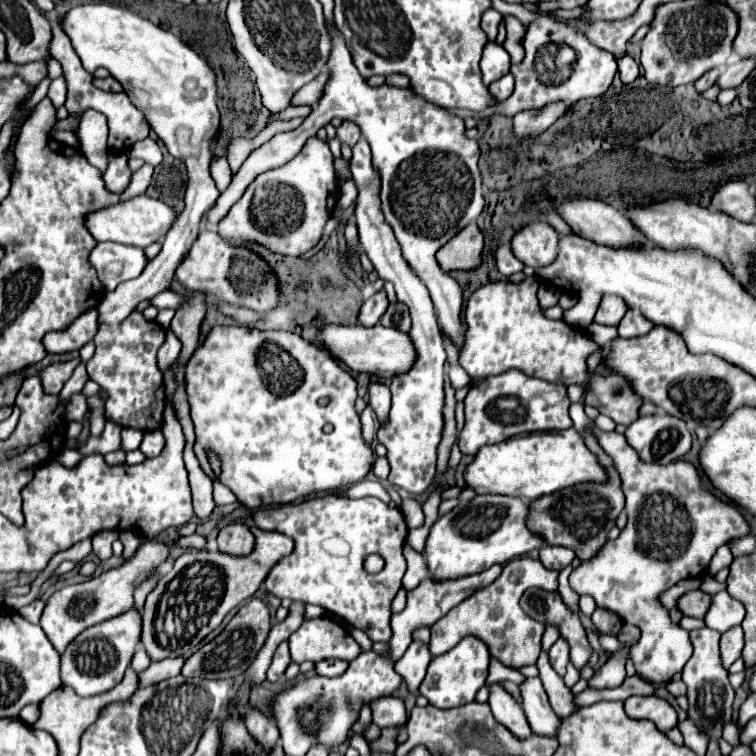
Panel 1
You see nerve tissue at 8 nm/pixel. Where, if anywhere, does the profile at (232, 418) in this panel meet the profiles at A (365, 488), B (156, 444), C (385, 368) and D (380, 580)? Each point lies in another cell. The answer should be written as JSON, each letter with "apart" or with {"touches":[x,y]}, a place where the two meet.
{"A":{"touches":[351,484]},"B":"apart","C":{"touches":[333,356]},"D":{"touches":[299,500]}}

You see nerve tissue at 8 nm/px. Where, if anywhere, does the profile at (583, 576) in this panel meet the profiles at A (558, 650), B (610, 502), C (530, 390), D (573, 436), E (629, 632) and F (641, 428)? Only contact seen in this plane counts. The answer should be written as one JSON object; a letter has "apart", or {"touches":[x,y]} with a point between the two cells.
{"A":"apart","B":{"touches":[612,465]},"C":{"touches":[569,415]},"D":{"touches":[577,431]},"E":{"touches":[639,631]},"F":{"touches":[643,459]}}

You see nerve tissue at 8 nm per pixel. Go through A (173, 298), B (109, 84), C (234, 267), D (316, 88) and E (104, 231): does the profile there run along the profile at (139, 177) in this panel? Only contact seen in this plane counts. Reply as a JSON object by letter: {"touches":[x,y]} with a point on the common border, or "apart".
{"A":"apart","B":"apart","C":"apart","D":"apart","E":{"touches":[132,197]}}

